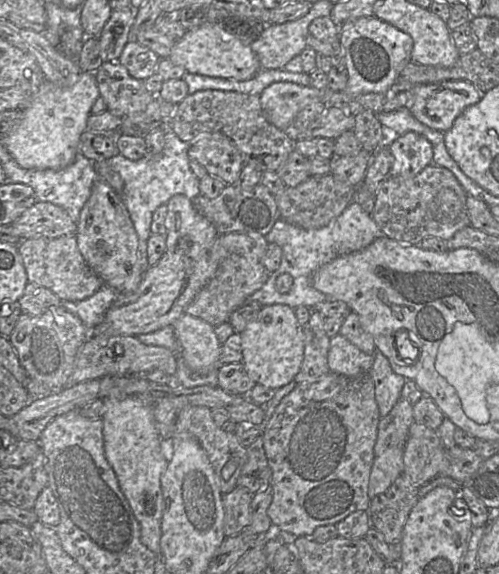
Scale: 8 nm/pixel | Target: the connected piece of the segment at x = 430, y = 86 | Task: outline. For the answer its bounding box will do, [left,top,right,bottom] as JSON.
[407,80,483,132]

